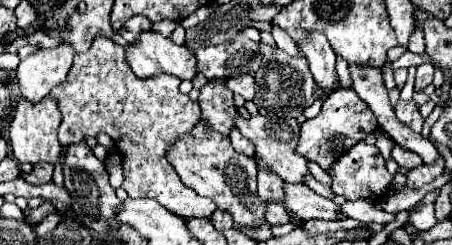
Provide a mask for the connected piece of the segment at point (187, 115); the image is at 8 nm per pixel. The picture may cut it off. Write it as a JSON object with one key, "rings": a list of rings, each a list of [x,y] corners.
{"rings":[[[98,36],[85,54],[75,54],[67,80],[51,90],[51,98],[57,100],[63,114],[59,126],[59,142],[63,146],[83,142],[101,132],[111,136],[125,162],[123,190],[131,198],[155,198],[181,218],[209,218],[213,214],[215,202],[185,186],[167,160],[167,150],[183,134],[189,134],[201,118],[199,104],[179,92],[179,78],[169,74],[147,80],[137,78],[127,64],[127,50],[107,37]]]}

